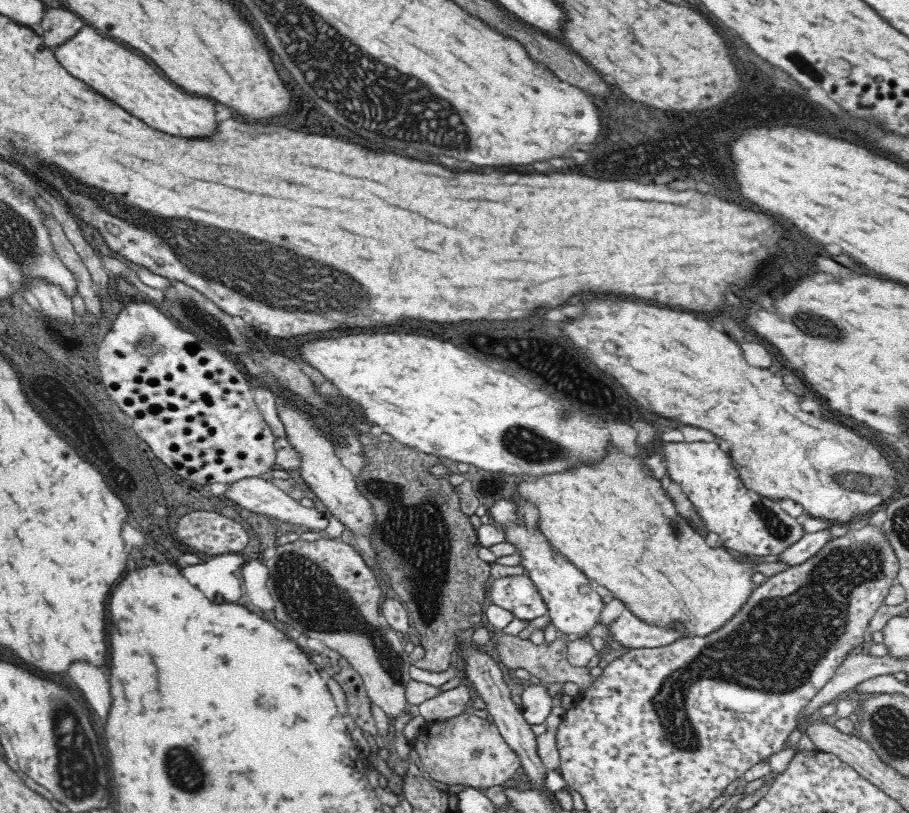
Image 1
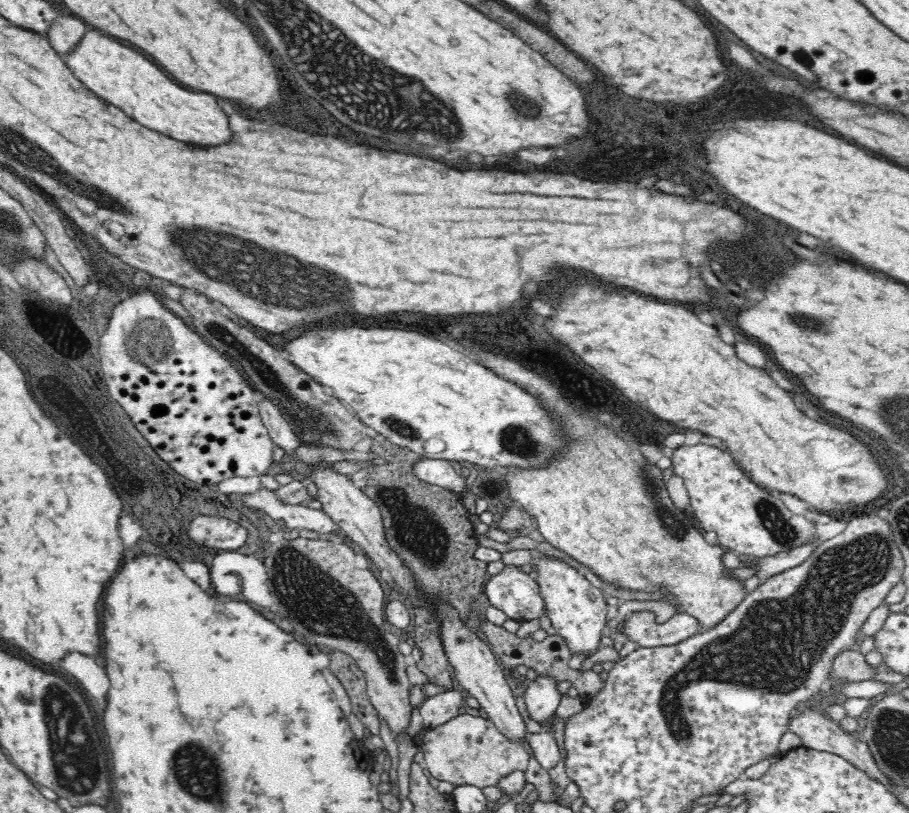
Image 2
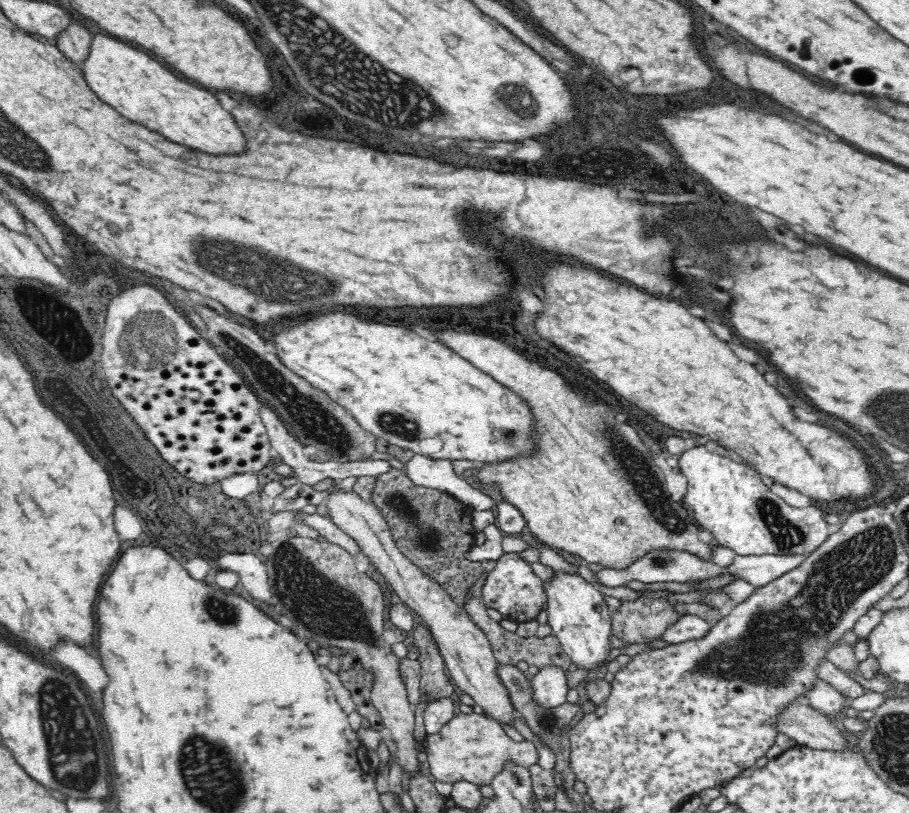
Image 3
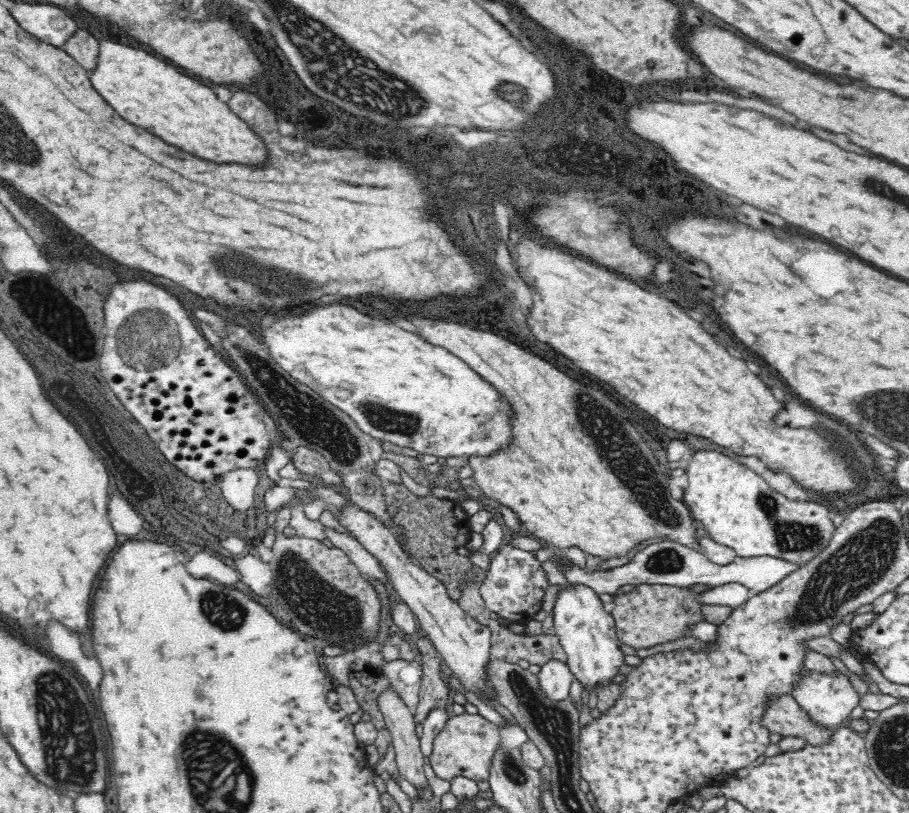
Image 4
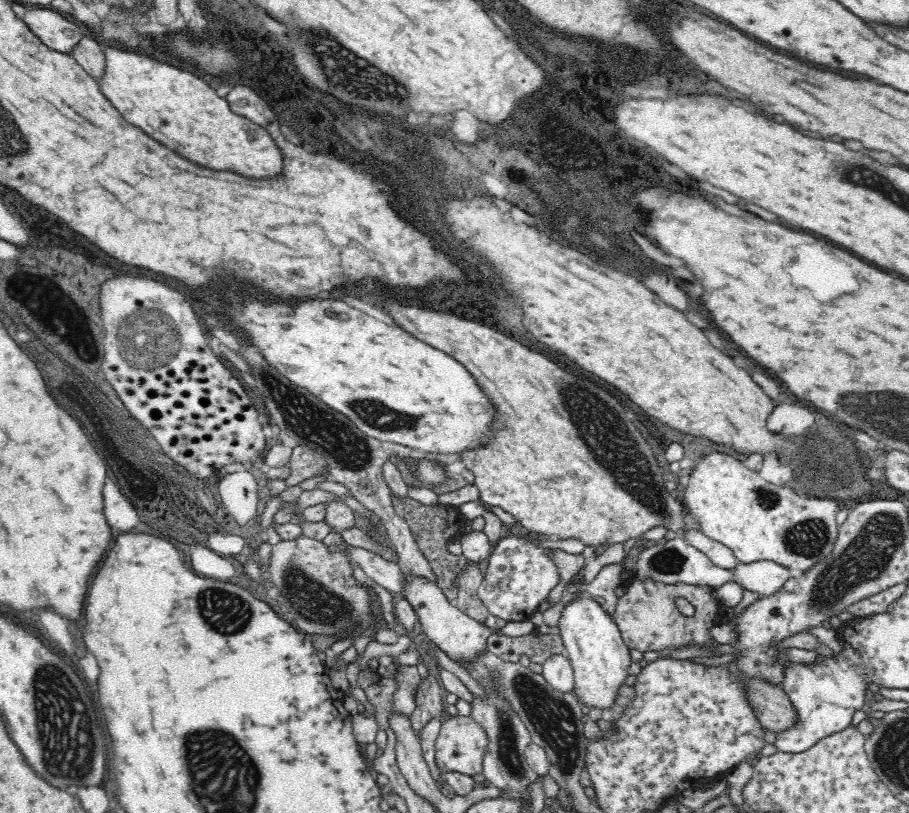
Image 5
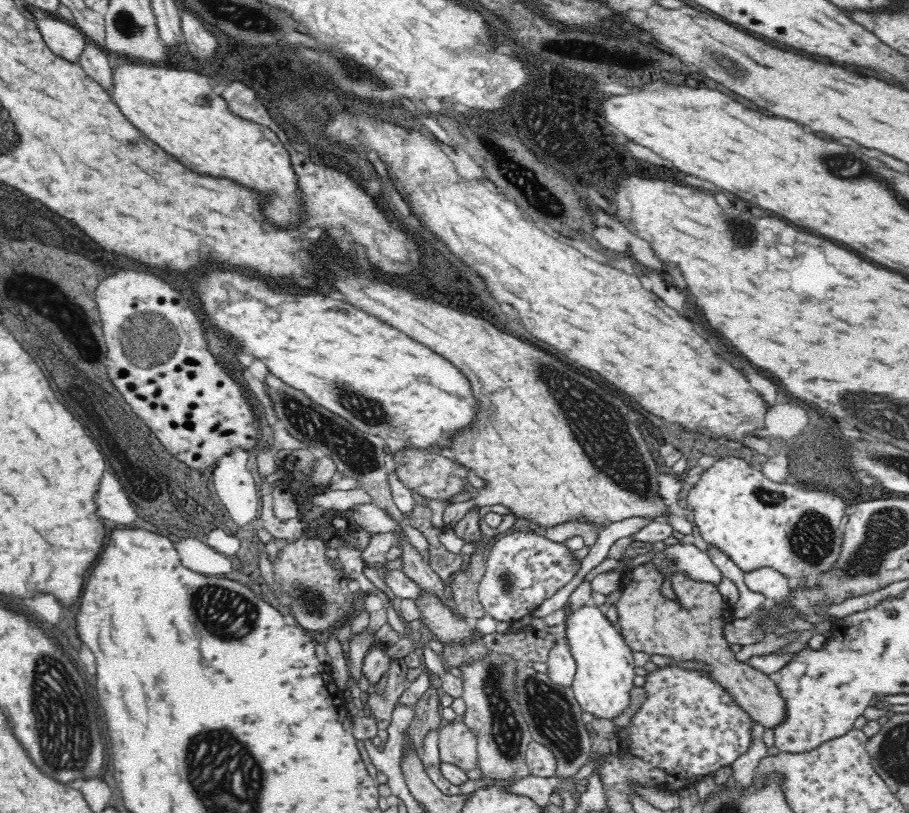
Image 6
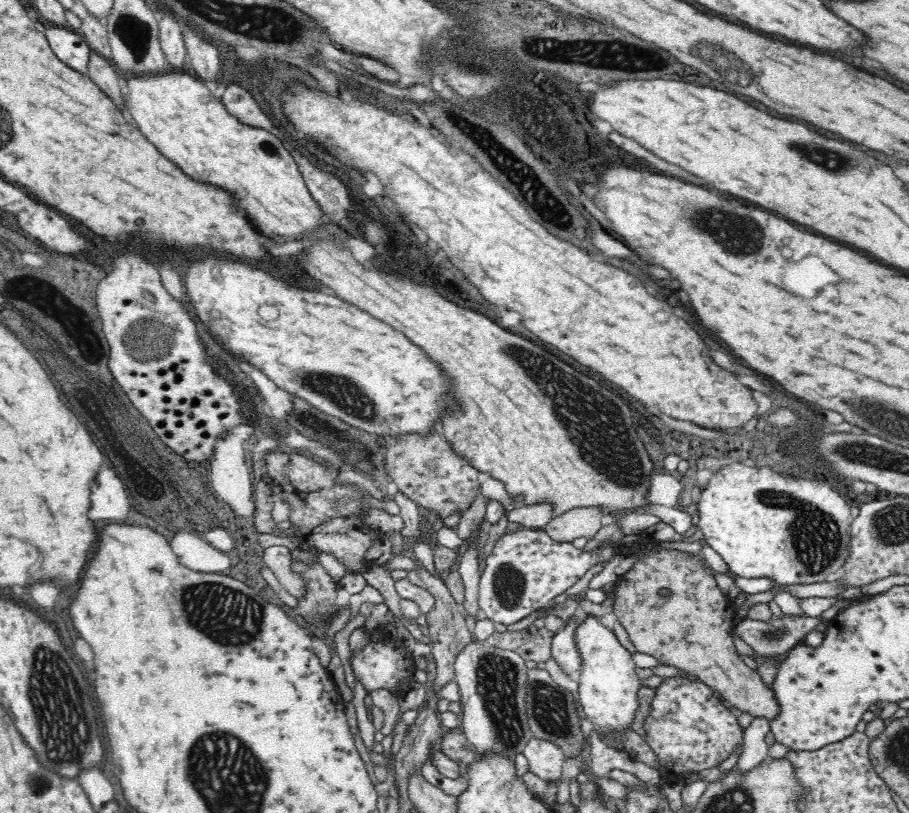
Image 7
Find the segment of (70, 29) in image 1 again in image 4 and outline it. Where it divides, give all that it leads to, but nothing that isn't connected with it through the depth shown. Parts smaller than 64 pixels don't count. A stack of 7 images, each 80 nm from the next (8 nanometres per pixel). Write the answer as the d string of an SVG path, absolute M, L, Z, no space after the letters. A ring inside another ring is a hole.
M79 29L63 48L76 62L89 73L96 70L100 43L93 35L84 29Z

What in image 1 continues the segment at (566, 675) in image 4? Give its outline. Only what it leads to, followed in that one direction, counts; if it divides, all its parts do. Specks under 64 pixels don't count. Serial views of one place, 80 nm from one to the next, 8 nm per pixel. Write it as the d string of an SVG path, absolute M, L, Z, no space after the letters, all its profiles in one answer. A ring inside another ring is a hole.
M546 683L542 686L531 685L521 694L521 713L530 726L542 725L552 710L552 697L546 690Z

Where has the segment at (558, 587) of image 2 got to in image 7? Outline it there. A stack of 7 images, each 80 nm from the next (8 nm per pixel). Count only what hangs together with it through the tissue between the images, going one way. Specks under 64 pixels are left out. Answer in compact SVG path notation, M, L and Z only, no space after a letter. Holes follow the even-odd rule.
M587 614L586 622L576 632L578 649L582 653L582 667L578 680L580 703L587 715L587 726L596 730L596 734L604 740L612 750L624 752L626 750L626 732L634 728L640 710L639 690L642 688L640 679L634 669L636 665L632 654L624 648L616 638L614 632L607 629L596 617Z

